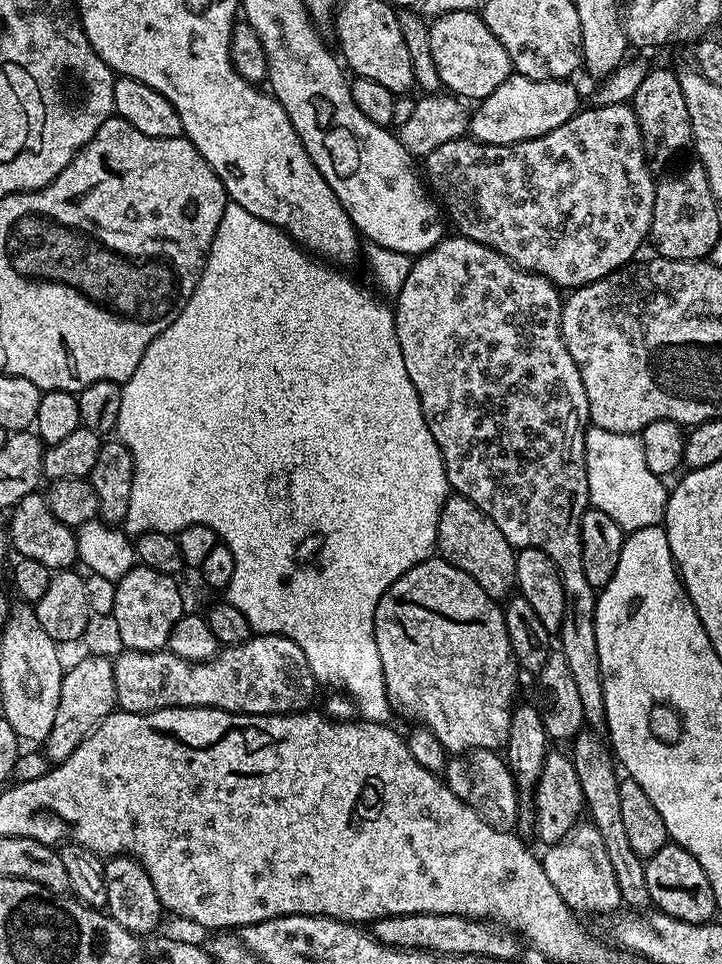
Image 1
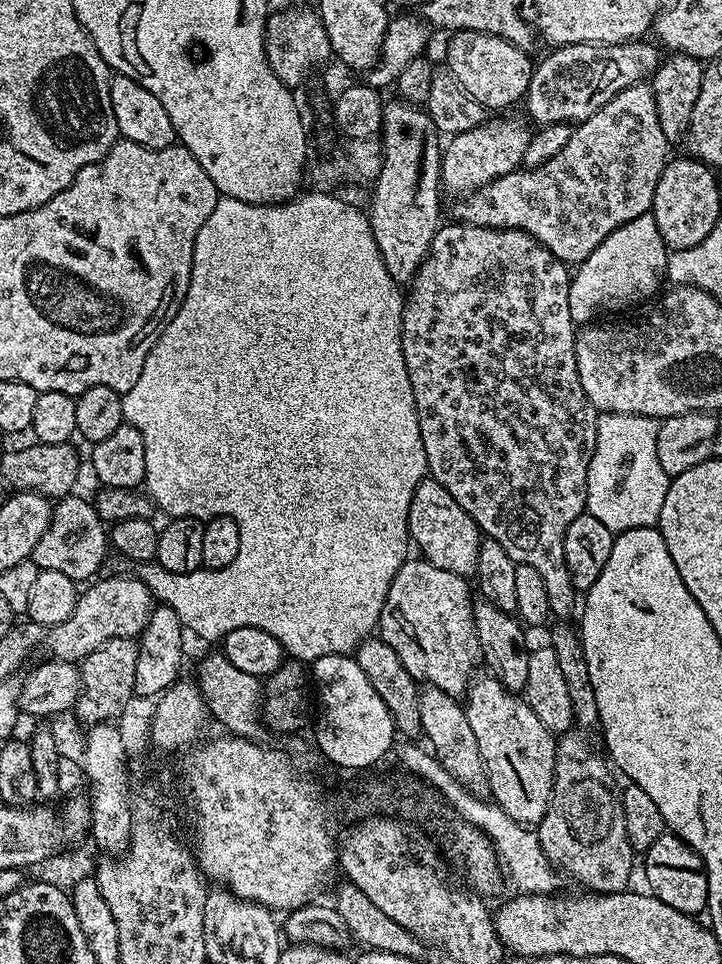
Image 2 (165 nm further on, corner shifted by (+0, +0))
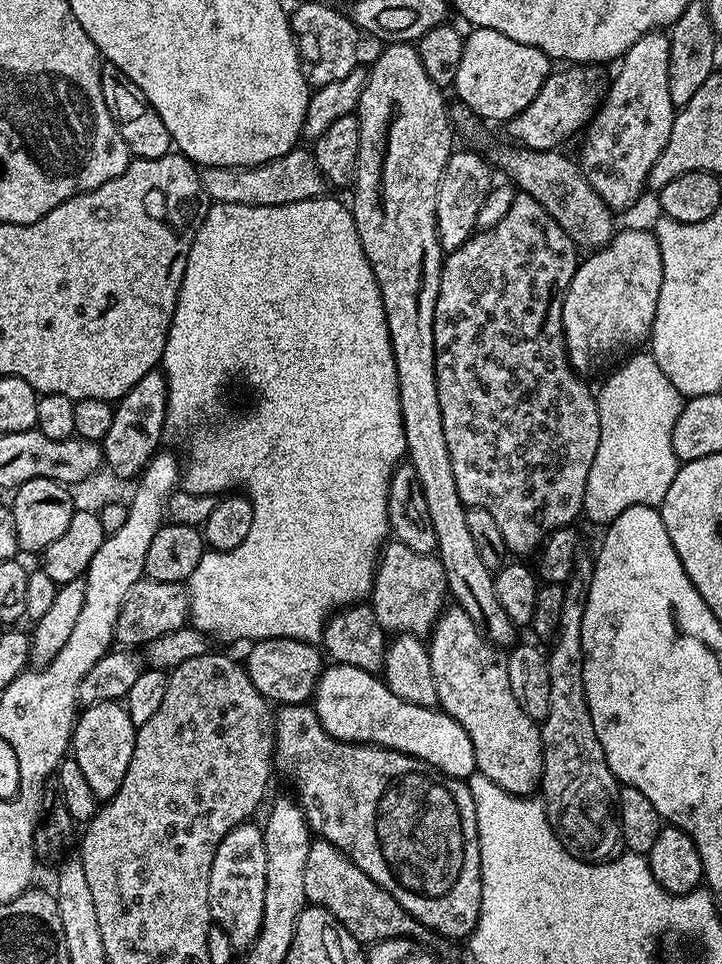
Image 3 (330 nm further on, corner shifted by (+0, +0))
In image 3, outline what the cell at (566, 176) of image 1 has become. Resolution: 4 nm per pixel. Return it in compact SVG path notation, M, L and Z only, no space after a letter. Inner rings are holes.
M657 30L646 34L642 38L638 38L638 42L634 42L634 46L630 46L630 50L619 61L618 67L620 67L620 69L617 70L616 77L612 80L612 85L610 85L609 88L607 85L606 95L603 97L602 103L599 105L595 116L587 125L586 131L588 130L588 133L584 136L584 145L581 146L580 158L578 157L578 165L581 172L583 172L586 182L601 196L602 202L611 210L630 207L643 192L646 192L648 175L654 166L654 162L658 162L662 150L666 150L666 142L670 142L670 130L674 126L674 118L677 114L677 109L673 108L670 102L670 42L663 31Z

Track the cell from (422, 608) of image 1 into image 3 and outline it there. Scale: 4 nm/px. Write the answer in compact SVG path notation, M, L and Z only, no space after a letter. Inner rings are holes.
M388 542L380 549L375 573L370 607L385 633L427 637L444 611L448 596L448 583L440 557L418 554L418 550L410 550L410 546Z

